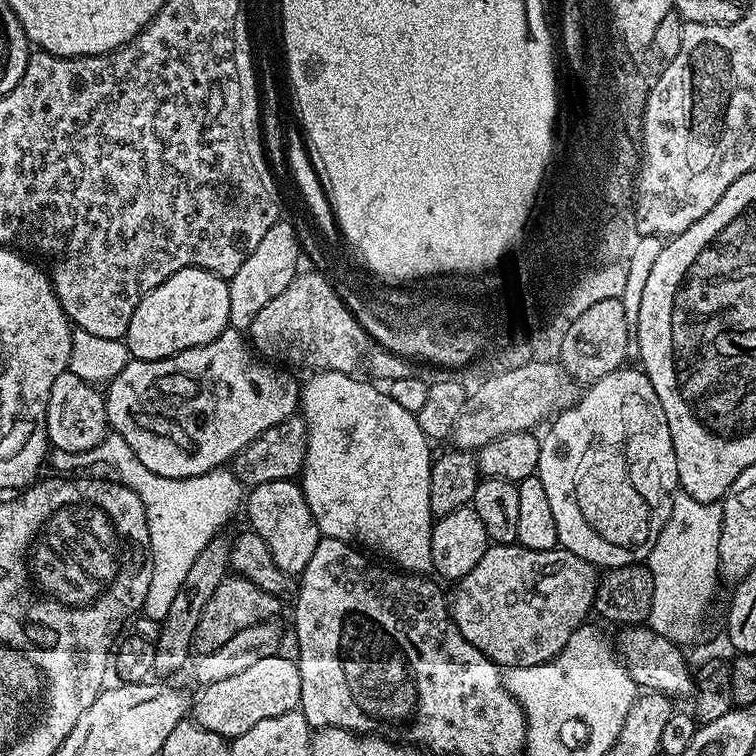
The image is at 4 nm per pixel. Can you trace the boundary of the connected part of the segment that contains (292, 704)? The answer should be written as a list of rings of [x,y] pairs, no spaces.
[[[275,655],[254,662],[254,666],[242,670],[242,674],[205,684],[199,691],[191,701],[191,719],[202,726],[202,730],[214,730],[219,736],[235,738],[258,726],[262,718],[278,718],[278,714],[297,711],[302,694],[302,674],[295,660]]]

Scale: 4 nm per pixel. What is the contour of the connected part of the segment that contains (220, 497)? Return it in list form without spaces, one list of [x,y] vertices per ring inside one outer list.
[[[115,434],[105,436],[103,442],[97,448],[93,448],[91,452],[57,452],[52,450],[46,457],[47,467],[57,468],[60,471],[57,473],[60,474],[72,474],[75,473],[72,472],[75,468],[88,468],[91,464],[96,463],[109,464],[116,471],[114,473],[115,479],[132,490],[142,502],[148,519],[148,550],[152,570],[150,590],[146,590],[142,612],[143,615],[148,615],[153,622],[162,621],[166,618],[166,614],[170,614],[170,605],[178,595],[178,590],[182,586],[191,564],[194,563],[194,558],[198,558],[198,554],[202,554],[206,542],[221,535],[223,528],[220,527],[239,508],[241,511],[242,501],[246,496],[245,485],[240,483],[235,471],[229,470],[227,467],[216,468],[212,472],[198,474],[194,478],[162,478],[158,474],[146,470],[146,466],[142,466],[142,462],[138,462],[134,450],[130,450],[130,446],[126,446],[126,438]]]

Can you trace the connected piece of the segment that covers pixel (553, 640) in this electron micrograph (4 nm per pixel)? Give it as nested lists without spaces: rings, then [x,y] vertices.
[[[518,543],[492,544],[478,558],[478,566],[470,570],[462,579],[451,585],[452,596],[447,597],[448,615],[454,626],[486,658],[490,658],[501,669],[538,666],[554,658],[570,642],[570,634],[589,619],[596,603],[598,569],[596,565],[578,558],[565,548],[554,547],[550,550],[530,550]]]

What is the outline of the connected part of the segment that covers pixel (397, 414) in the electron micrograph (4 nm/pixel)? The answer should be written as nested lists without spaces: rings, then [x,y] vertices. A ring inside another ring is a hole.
[[[312,372],[309,380],[303,381],[300,390],[299,411],[302,413],[308,427],[308,441],[306,442],[306,454],[304,455],[304,467],[298,477],[300,489],[304,492],[306,506],[310,506],[310,514],[314,514],[314,522],[318,522],[318,530],[321,537],[329,536],[346,541],[347,544],[359,546],[369,553],[377,552],[388,560],[393,560],[397,569],[409,574],[428,574],[433,571],[432,550],[432,466],[434,463],[433,445],[426,434],[422,434],[422,426],[418,426],[416,413],[410,410],[402,410],[394,398],[390,398],[383,391],[380,392],[375,383],[367,379],[355,380],[355,375],[346,372]]]

